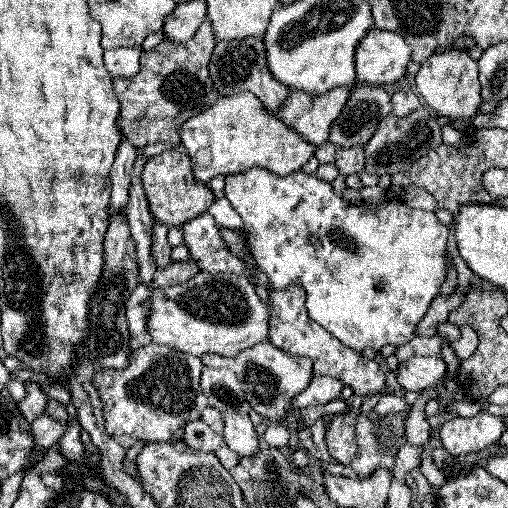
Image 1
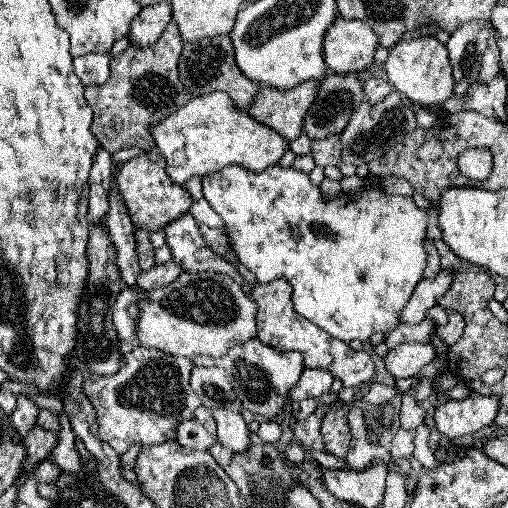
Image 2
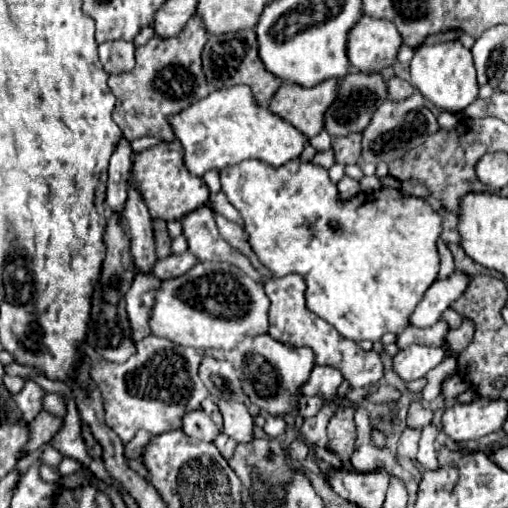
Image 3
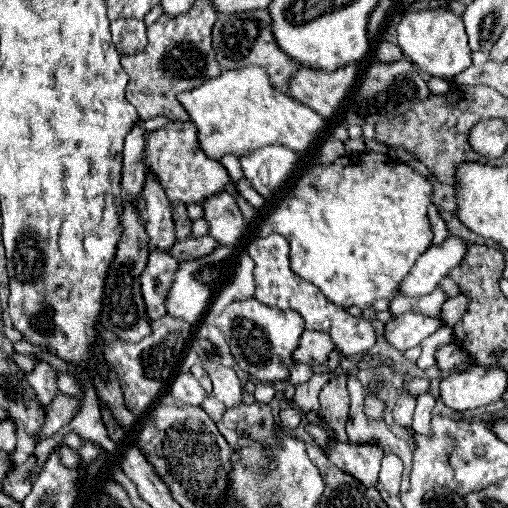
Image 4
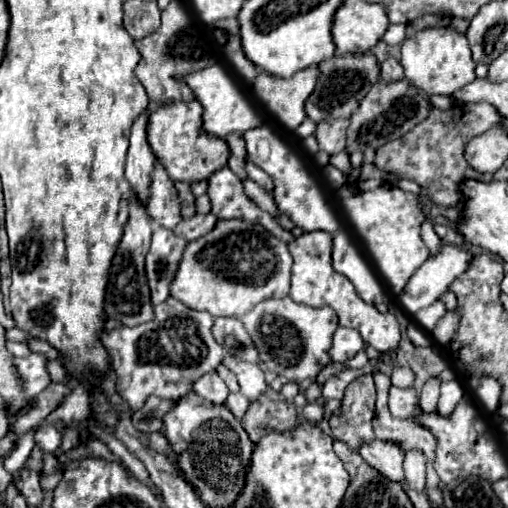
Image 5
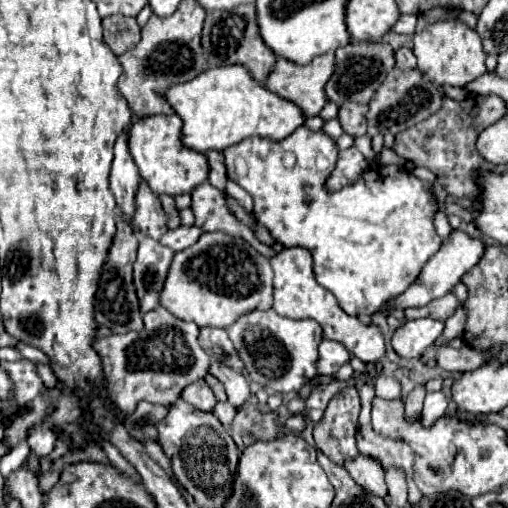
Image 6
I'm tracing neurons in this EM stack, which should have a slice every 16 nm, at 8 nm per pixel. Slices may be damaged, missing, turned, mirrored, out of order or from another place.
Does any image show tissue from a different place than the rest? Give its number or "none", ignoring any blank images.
none

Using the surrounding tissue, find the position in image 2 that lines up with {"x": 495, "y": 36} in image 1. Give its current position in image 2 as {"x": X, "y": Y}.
{"x": 462, "y": 19}

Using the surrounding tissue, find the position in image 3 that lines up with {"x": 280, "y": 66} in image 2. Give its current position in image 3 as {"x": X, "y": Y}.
{"x": 304, "y": 62}

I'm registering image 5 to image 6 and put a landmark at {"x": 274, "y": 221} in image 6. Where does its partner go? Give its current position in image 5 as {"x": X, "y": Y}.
{"x": 296, "y": 205}

